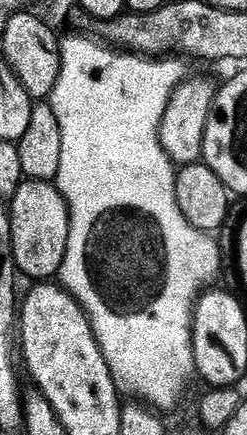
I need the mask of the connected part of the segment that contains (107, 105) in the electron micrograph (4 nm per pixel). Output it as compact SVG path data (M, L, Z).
M90 36L74 37L78 38L63 37L61 39L62 71L60 80L56 80L54 93L48 99L48 104L56 112L56 120L60 120L60 136L64 136L64 152L60 152L60 172L56 185L62 195L66 197L66 203L70 209L68 252L64 256L60 285L84 308L119 391L126 393L127 390L128 393L134 394L130 396L141 400L155 411L163 412L162 410L172 409L185 396L190 381L195 381L194 308L198 304L198 299L211 285L209 282L217 276L218 269L222 266L222 254L218 251L217 244L213 242L214 238L209 233L193 227L181 212L180 204L177 203L176 167L164 152L158 139L158 129L164 112L168 108L170 91L181 82L186 81L188 71L186 71L185 64L182 63L185 61L178 56L139 56L133 52L123 52L117 48L111 48Z

